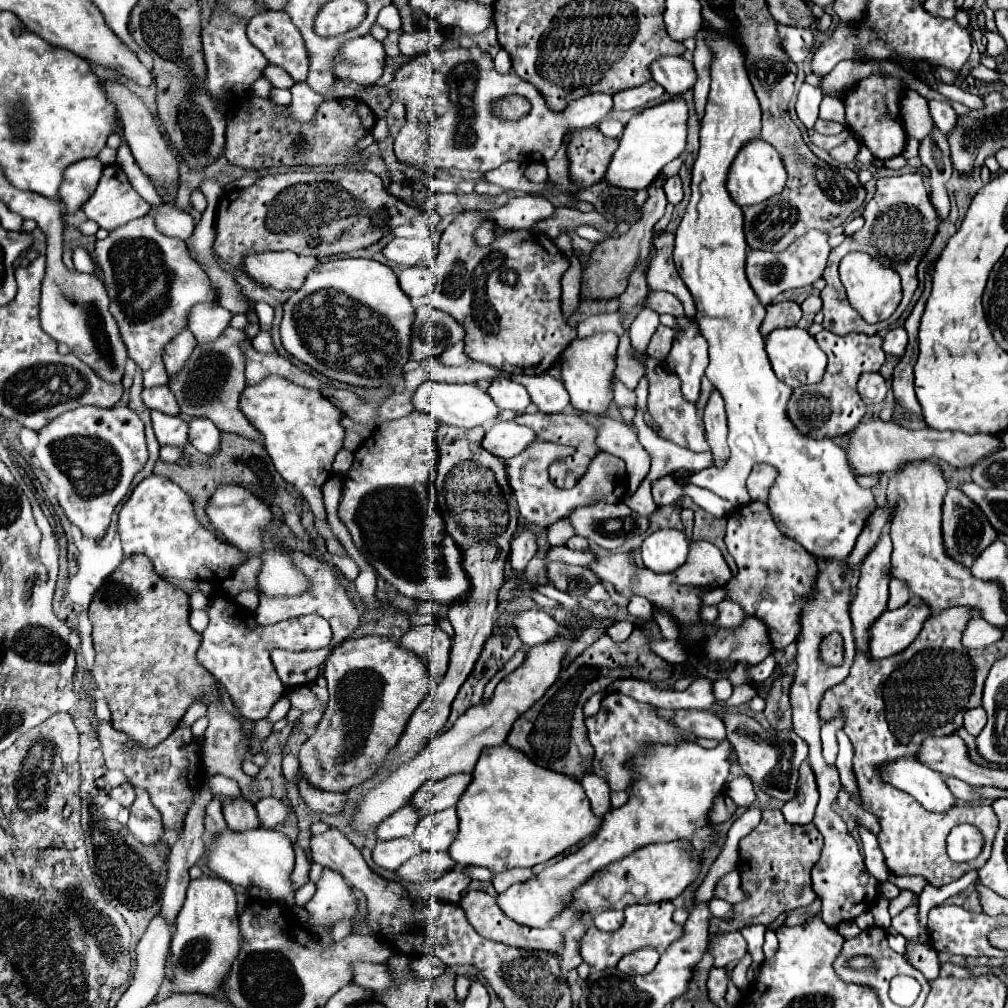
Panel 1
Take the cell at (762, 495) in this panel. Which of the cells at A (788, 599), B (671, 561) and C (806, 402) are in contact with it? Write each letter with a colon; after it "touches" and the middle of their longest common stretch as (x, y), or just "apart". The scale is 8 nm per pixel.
A: touches (759, 501)
B: apart
C: apart

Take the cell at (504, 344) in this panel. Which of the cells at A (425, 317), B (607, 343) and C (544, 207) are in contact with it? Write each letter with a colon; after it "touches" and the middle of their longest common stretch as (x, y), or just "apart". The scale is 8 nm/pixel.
A: touches (450, 315)
B: touches (568, 345)
C: touches (516, 228)

